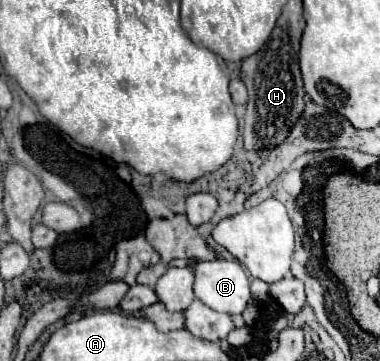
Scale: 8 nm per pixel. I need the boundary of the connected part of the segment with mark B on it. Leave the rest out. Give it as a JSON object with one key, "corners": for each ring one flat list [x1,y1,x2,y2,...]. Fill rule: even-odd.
{"corners":[[200,261,194,273,194,295,210,309,236,315,250,303,250,281,238,261]]}

